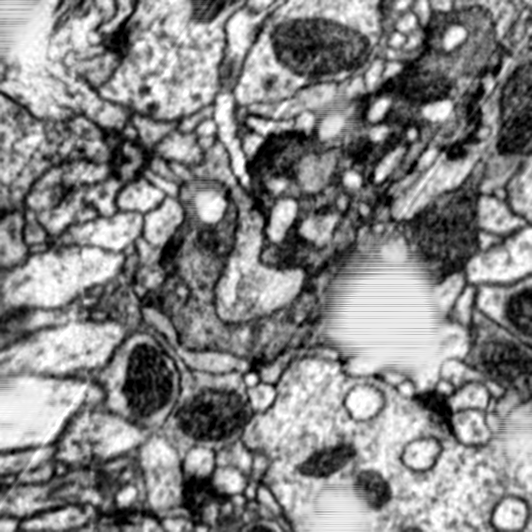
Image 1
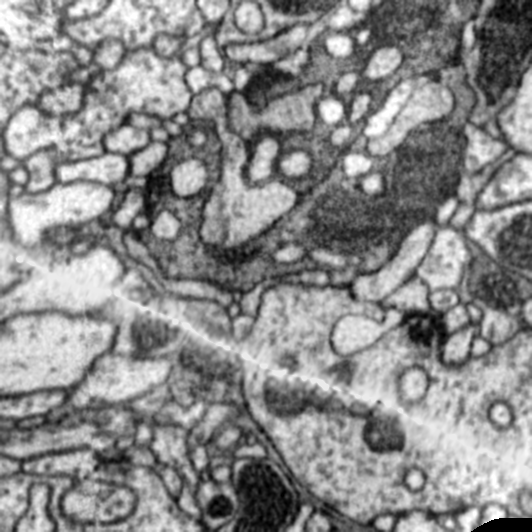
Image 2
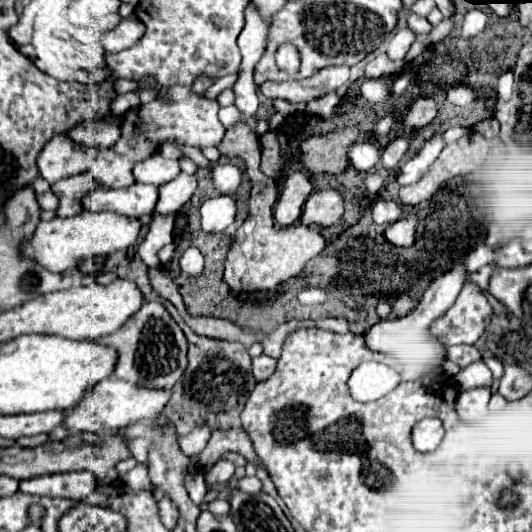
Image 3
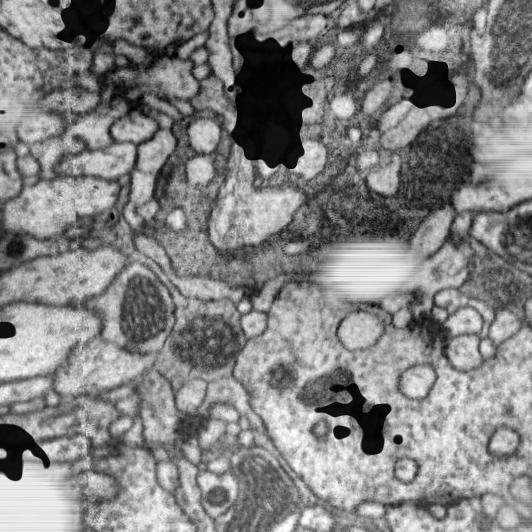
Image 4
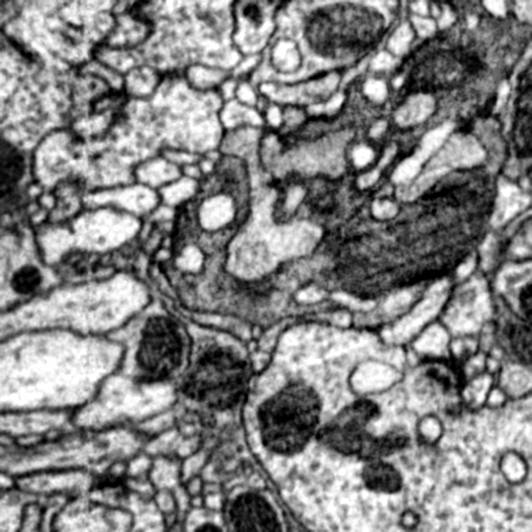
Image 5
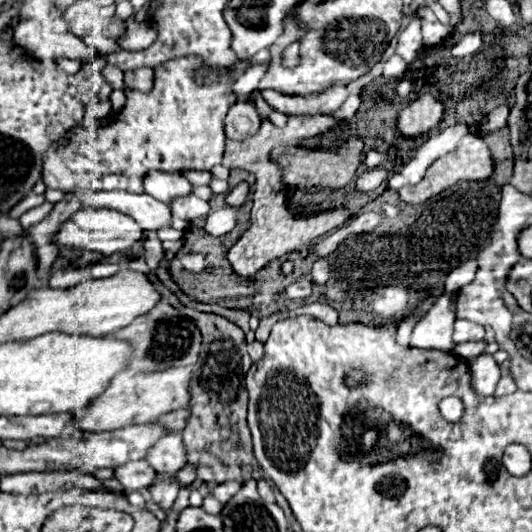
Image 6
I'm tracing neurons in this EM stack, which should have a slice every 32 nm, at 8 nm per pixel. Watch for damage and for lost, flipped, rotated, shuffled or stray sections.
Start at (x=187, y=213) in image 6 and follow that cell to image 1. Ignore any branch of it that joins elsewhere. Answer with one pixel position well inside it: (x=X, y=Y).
(x=160, y=226)

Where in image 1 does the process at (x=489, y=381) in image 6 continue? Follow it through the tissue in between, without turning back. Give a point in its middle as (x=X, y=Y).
(x=470, y=428)

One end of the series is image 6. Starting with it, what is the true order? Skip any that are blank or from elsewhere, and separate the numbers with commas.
6, 5, 2, 3, 4, 1

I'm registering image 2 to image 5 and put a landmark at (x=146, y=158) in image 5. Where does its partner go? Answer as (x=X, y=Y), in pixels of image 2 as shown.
(x=117, y=127)

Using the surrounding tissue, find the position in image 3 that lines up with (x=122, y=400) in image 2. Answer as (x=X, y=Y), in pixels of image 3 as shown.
(x=124, y=425)

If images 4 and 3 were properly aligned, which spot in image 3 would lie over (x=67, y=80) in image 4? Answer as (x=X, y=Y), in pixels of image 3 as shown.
(x=90, y=116)

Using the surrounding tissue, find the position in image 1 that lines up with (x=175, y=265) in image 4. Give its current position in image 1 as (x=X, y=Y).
(x=183, y=335)

